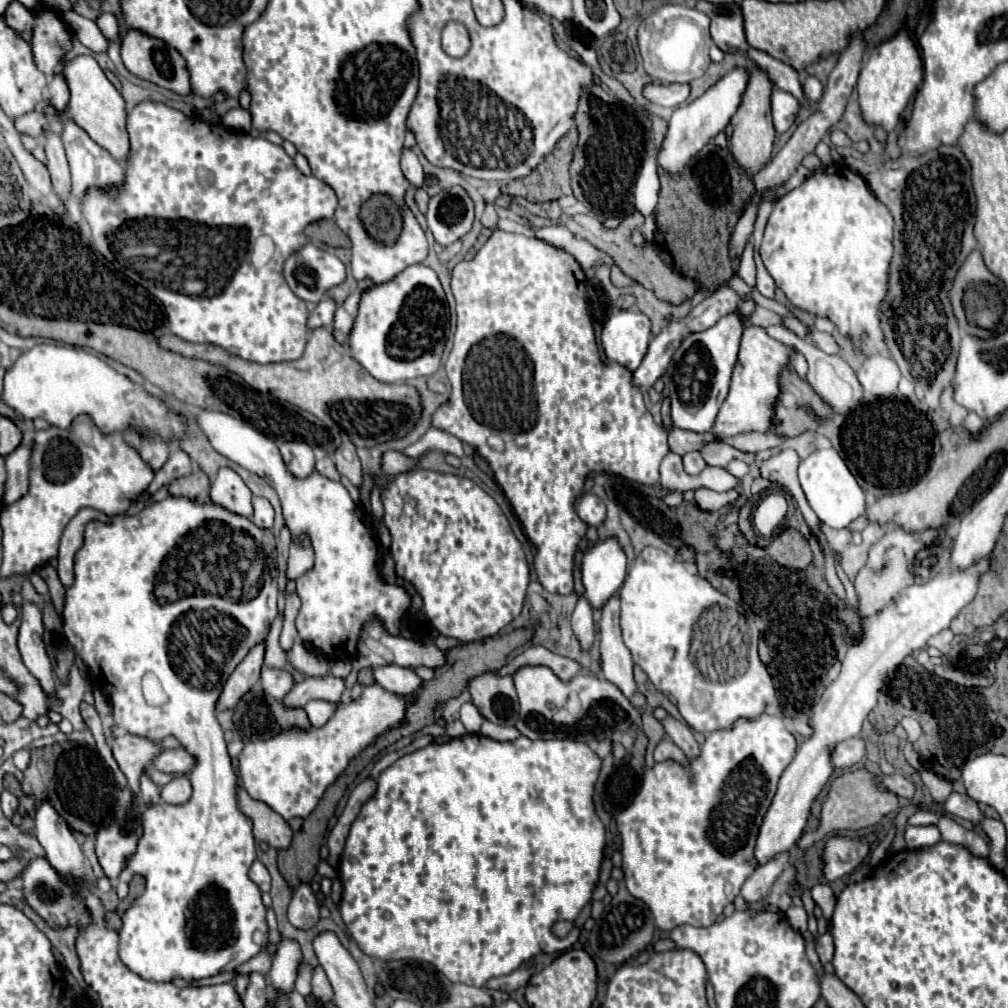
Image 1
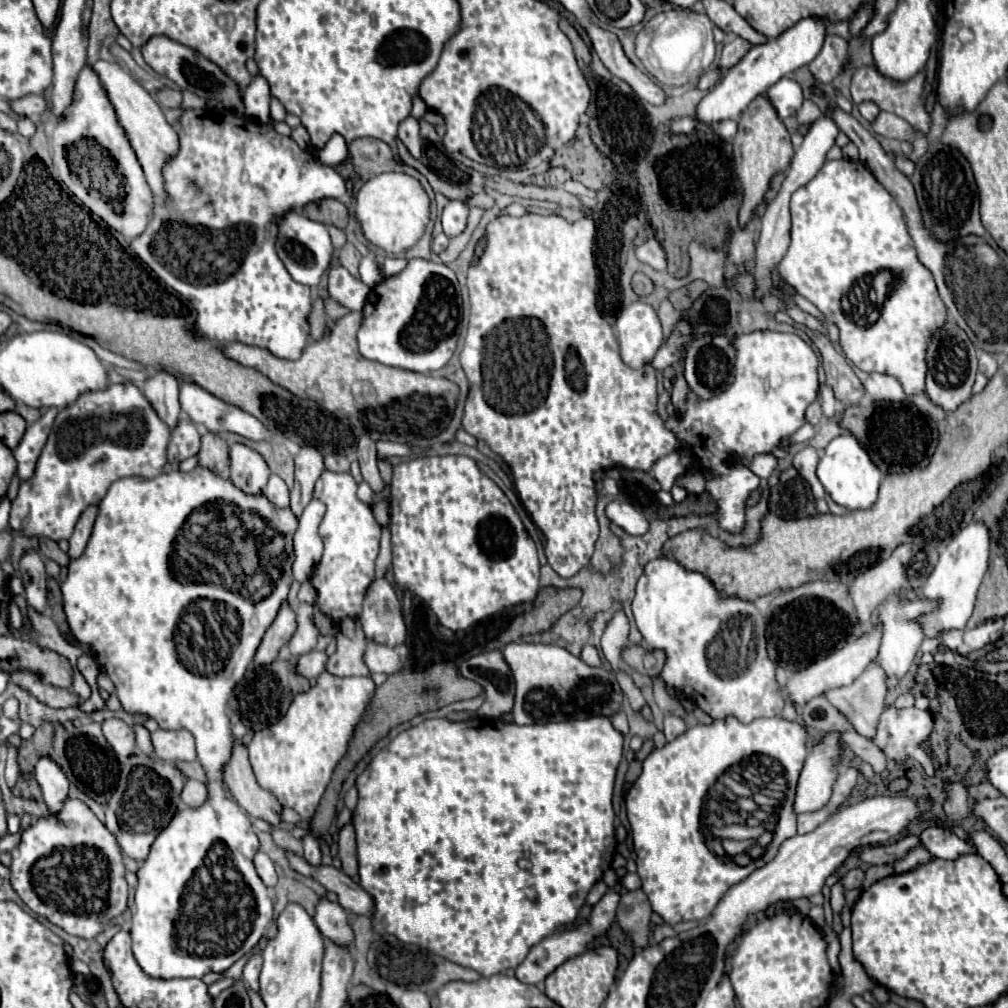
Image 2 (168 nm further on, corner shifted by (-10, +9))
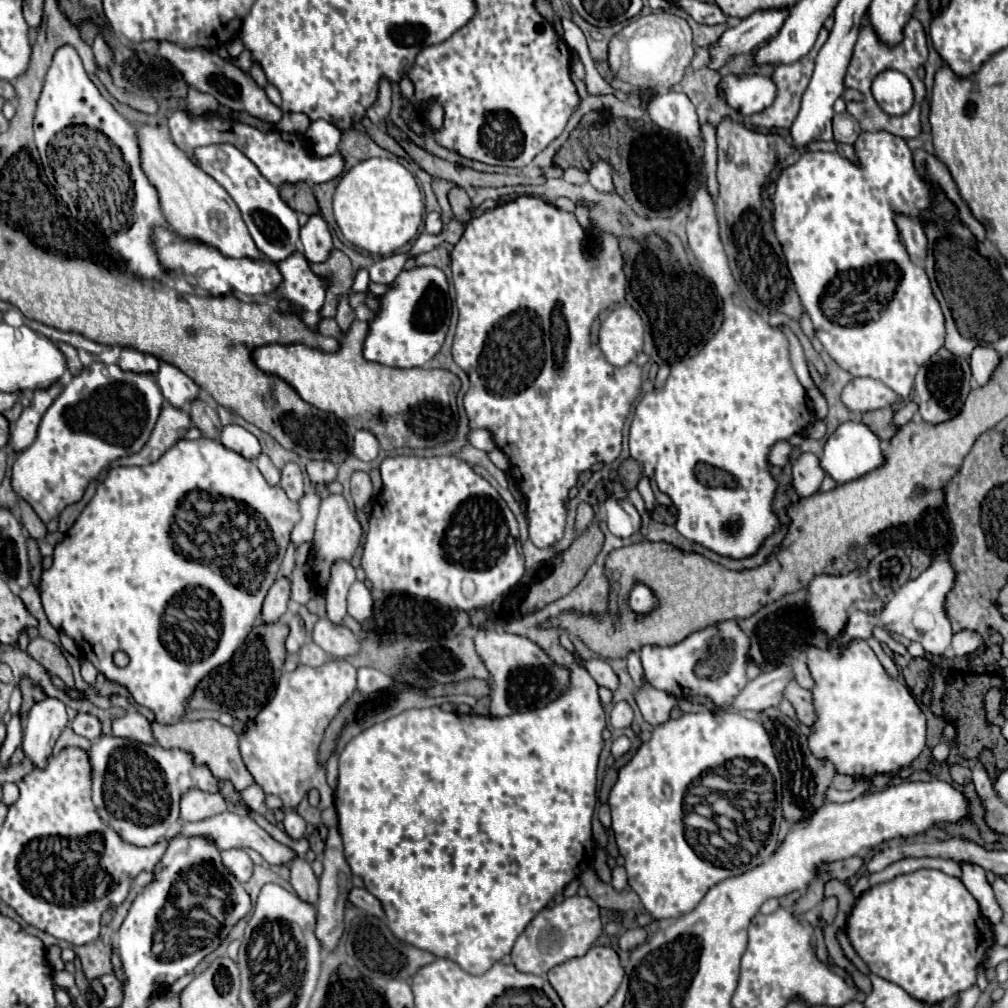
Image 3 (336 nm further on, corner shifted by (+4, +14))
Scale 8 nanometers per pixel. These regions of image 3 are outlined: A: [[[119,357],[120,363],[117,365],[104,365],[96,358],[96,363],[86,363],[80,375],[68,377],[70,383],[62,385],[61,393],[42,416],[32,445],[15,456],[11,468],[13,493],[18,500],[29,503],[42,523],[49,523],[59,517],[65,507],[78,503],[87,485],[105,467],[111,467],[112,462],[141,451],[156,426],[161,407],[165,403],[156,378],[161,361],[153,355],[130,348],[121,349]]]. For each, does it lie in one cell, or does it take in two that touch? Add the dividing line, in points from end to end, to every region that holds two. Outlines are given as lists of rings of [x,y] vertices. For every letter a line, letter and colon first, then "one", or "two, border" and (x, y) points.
A: two, border (118, 364), (125, 371), (150, 374), (155, 377)

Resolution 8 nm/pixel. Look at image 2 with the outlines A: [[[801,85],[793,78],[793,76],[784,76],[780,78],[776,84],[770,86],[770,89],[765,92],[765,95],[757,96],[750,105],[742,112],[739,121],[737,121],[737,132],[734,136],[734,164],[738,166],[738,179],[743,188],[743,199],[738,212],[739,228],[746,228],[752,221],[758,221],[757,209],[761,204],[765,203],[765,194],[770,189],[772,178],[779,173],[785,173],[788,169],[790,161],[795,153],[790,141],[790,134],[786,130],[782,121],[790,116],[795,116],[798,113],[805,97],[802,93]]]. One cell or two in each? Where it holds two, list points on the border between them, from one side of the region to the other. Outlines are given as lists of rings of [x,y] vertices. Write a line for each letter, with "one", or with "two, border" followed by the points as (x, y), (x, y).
A: two, border (765, 94), (765, 97), (781, 121)

